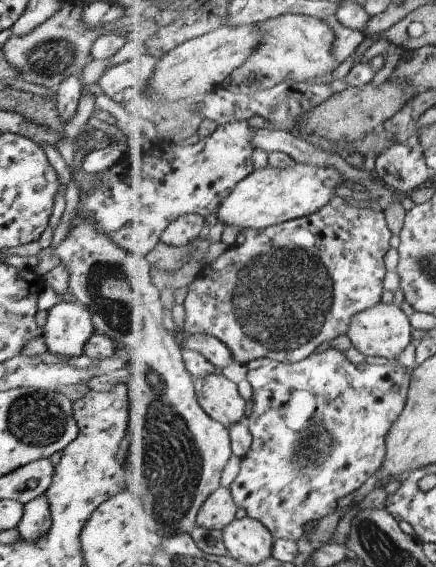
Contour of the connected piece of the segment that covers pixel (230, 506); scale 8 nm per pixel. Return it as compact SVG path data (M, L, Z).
M221 485L199 511L197 526L222 531L236 519L238 508L231 488Z

